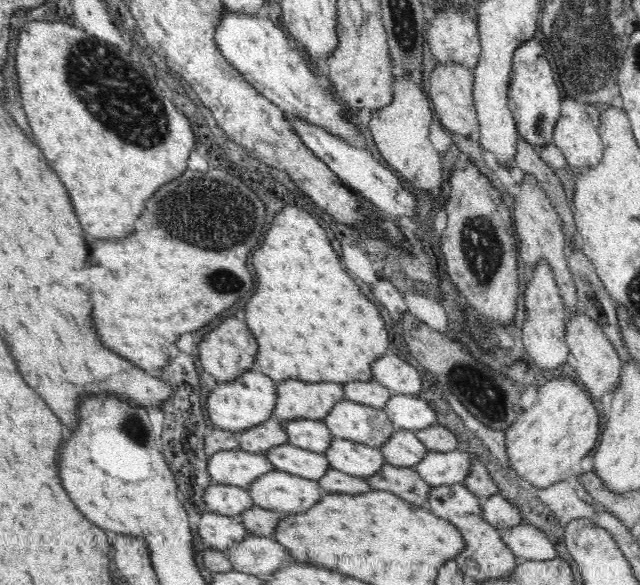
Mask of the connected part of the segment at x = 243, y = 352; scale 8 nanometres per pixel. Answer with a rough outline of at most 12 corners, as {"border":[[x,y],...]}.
{"border":[[224,318],[202,335],[205,373],[226,382],[256,368],[246,322]]}

